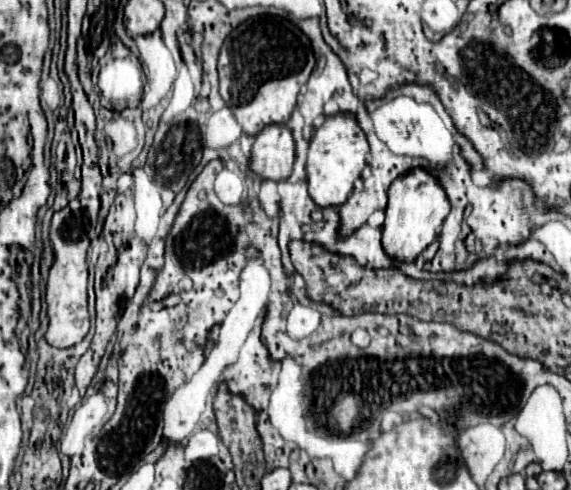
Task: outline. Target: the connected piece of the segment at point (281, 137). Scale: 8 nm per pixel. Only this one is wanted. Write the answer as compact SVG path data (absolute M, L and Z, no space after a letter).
M268 125L264 127L252 145L250 169L260 179L280 181L290 177L294 165L294 139L288 127Z

